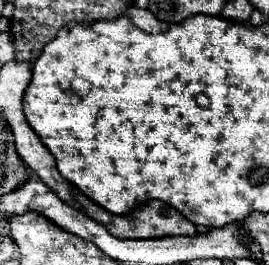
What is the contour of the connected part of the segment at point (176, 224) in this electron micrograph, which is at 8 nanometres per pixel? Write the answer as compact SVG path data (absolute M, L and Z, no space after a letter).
M74 189L74 197L78 199L84 213L88 213L88 217L106 225L106 229L118 239L158 239L158 237L176 237L176 235L190 235L190 237L196 235L196 227L180 211L176 211L172 205L166 205L156 199L142 203L130 215L112 215L112 213L104 211L100 205L92 203L88 197L84 197L78 189Z

